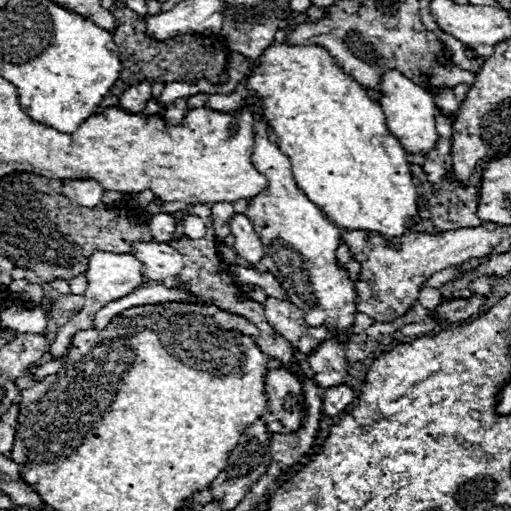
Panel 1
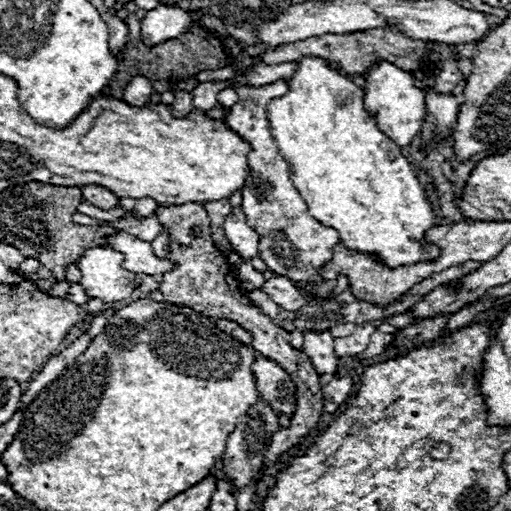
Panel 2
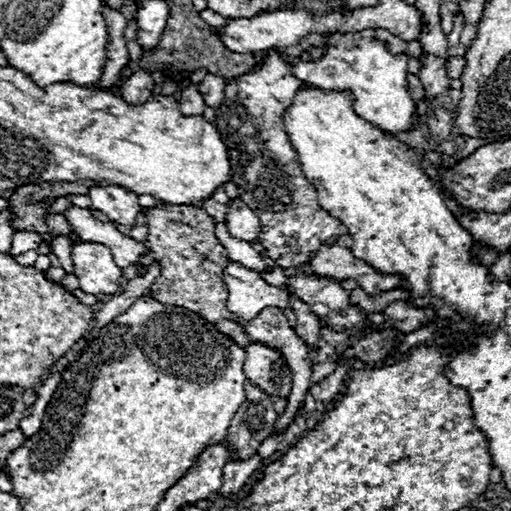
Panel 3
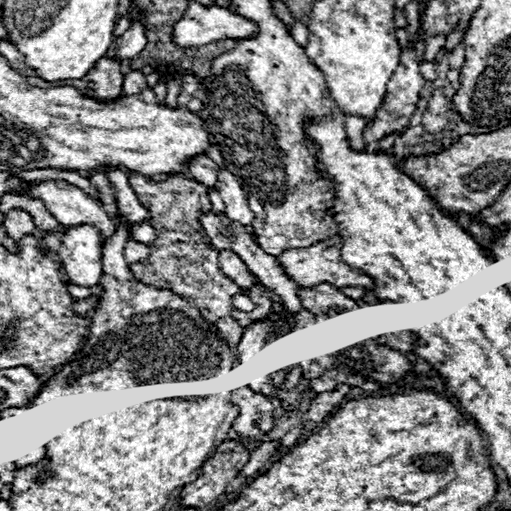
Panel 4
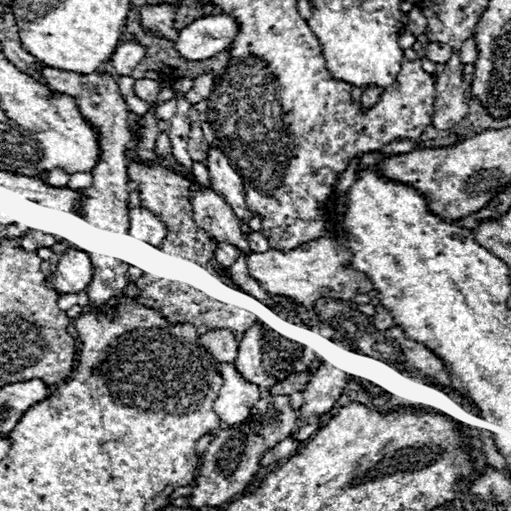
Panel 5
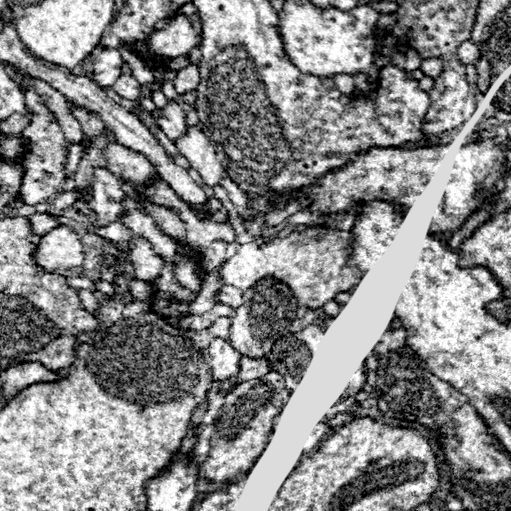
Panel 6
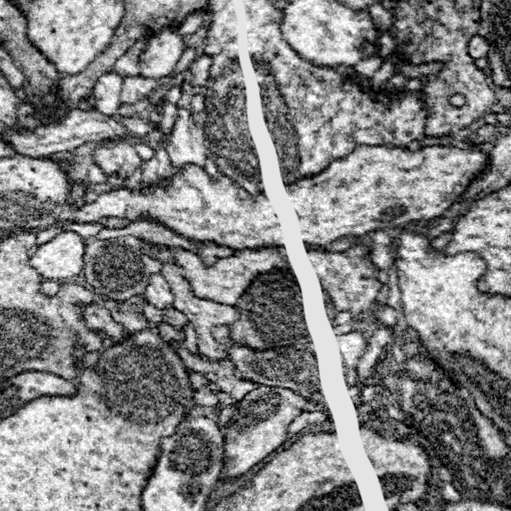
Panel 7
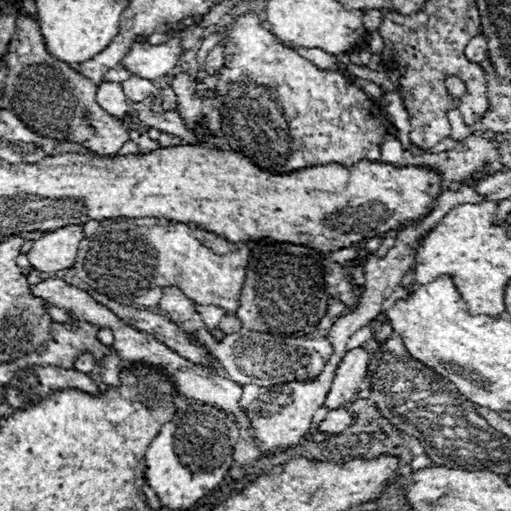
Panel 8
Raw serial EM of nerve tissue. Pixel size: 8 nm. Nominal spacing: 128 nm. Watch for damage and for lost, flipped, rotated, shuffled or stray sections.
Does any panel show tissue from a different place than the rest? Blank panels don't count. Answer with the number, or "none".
none

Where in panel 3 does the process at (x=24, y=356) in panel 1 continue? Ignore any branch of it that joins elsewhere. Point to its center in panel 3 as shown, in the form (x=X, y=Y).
(x=6, y=322)

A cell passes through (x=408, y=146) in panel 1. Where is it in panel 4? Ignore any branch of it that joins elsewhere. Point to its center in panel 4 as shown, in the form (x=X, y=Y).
(x=353, y=37)

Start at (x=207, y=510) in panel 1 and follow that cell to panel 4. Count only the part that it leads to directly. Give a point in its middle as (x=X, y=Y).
(x=264, y=452)

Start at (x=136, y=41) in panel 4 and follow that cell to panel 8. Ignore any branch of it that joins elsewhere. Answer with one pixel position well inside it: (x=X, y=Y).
(x=111, y=97)

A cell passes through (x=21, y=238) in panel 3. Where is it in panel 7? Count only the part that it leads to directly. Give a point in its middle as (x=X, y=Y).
(x=113, y=182)

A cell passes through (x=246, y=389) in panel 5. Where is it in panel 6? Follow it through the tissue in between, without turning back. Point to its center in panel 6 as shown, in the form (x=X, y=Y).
(x=224, y=360)

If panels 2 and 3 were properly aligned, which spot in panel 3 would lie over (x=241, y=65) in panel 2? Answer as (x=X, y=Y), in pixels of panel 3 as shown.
(x=243, y=63)

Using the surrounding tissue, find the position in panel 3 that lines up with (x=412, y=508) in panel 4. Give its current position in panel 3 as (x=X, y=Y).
(x=403, y=489)

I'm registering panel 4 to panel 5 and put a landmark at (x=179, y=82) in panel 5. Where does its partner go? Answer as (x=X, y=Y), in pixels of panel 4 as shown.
(x=169, y=75)

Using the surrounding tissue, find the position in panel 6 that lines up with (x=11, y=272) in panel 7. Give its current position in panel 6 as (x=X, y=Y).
(x=2, y=263)

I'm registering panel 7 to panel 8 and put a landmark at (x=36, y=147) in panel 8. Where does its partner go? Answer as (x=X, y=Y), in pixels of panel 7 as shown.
(x=36, y=151)

